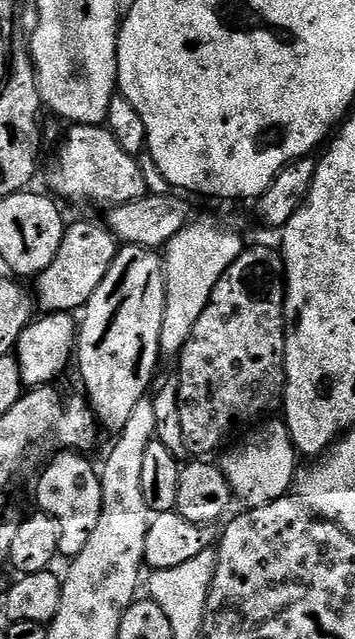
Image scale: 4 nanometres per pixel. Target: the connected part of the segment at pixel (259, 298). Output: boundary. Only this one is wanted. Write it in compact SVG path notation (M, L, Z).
M262 245L255 249L243 248L236 263L232 263L232 267L224 271L220 283L216 283L208 307L204 307L200 319L196 319L196 327L192 327L192 335L176 361L180 424L187 454L198 459L209 458L209 453L217 454L231 440L229 437L234 429L265 418L270 415L265 413L283 404L286 391L286 287L283 277L284 262L277 248L265 249Z

